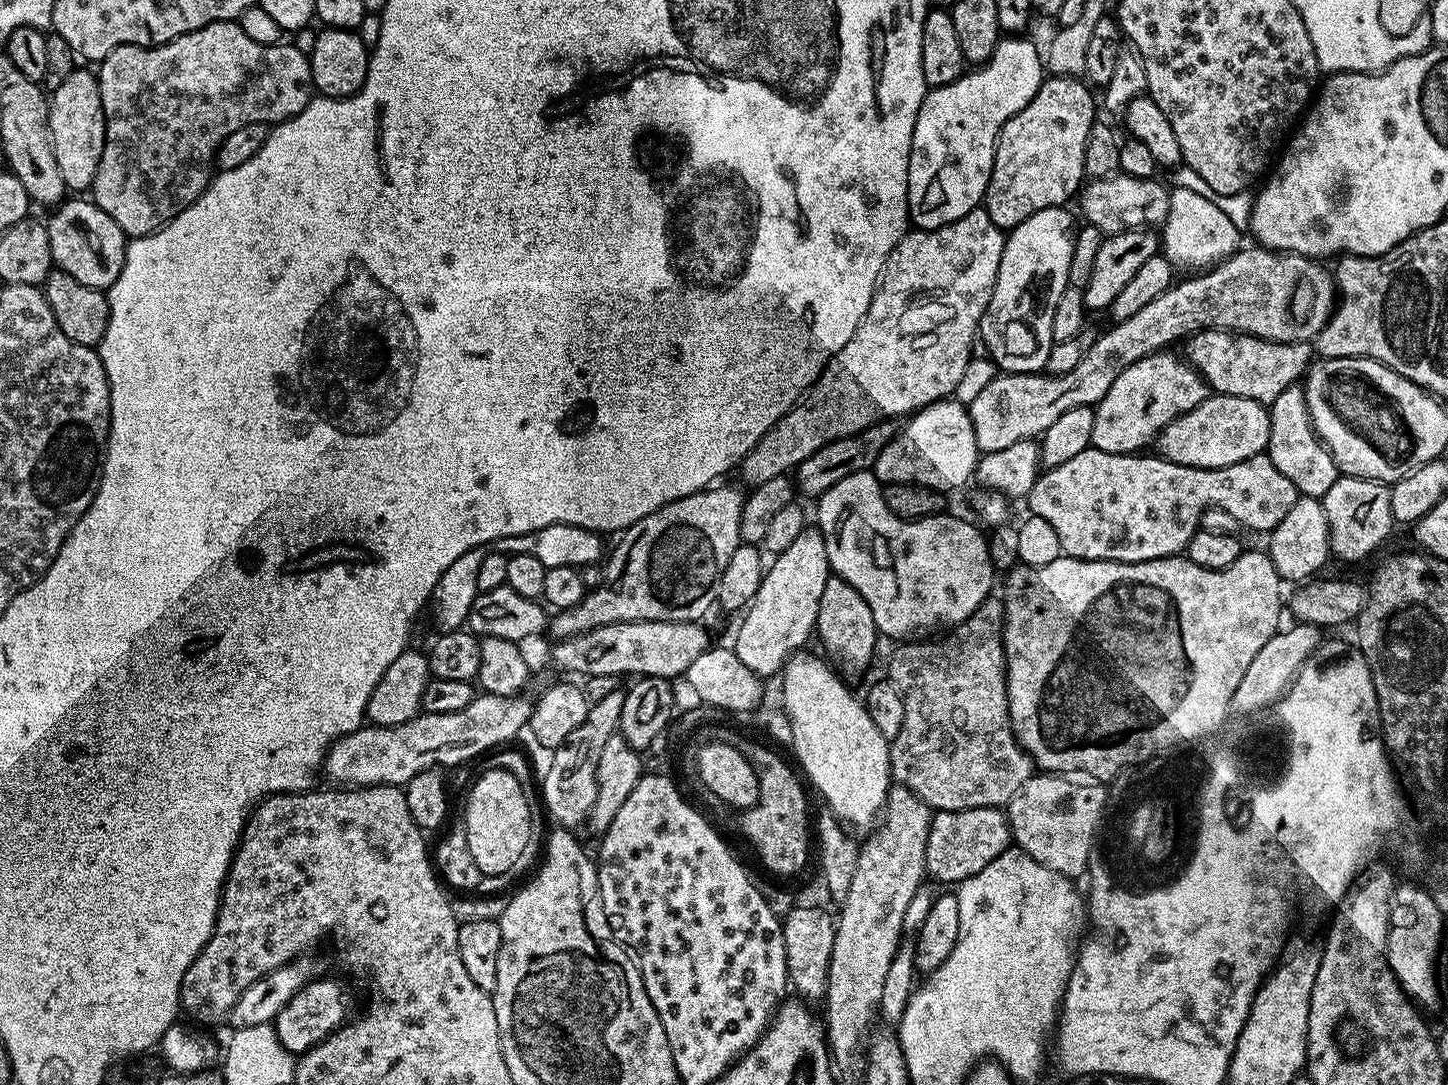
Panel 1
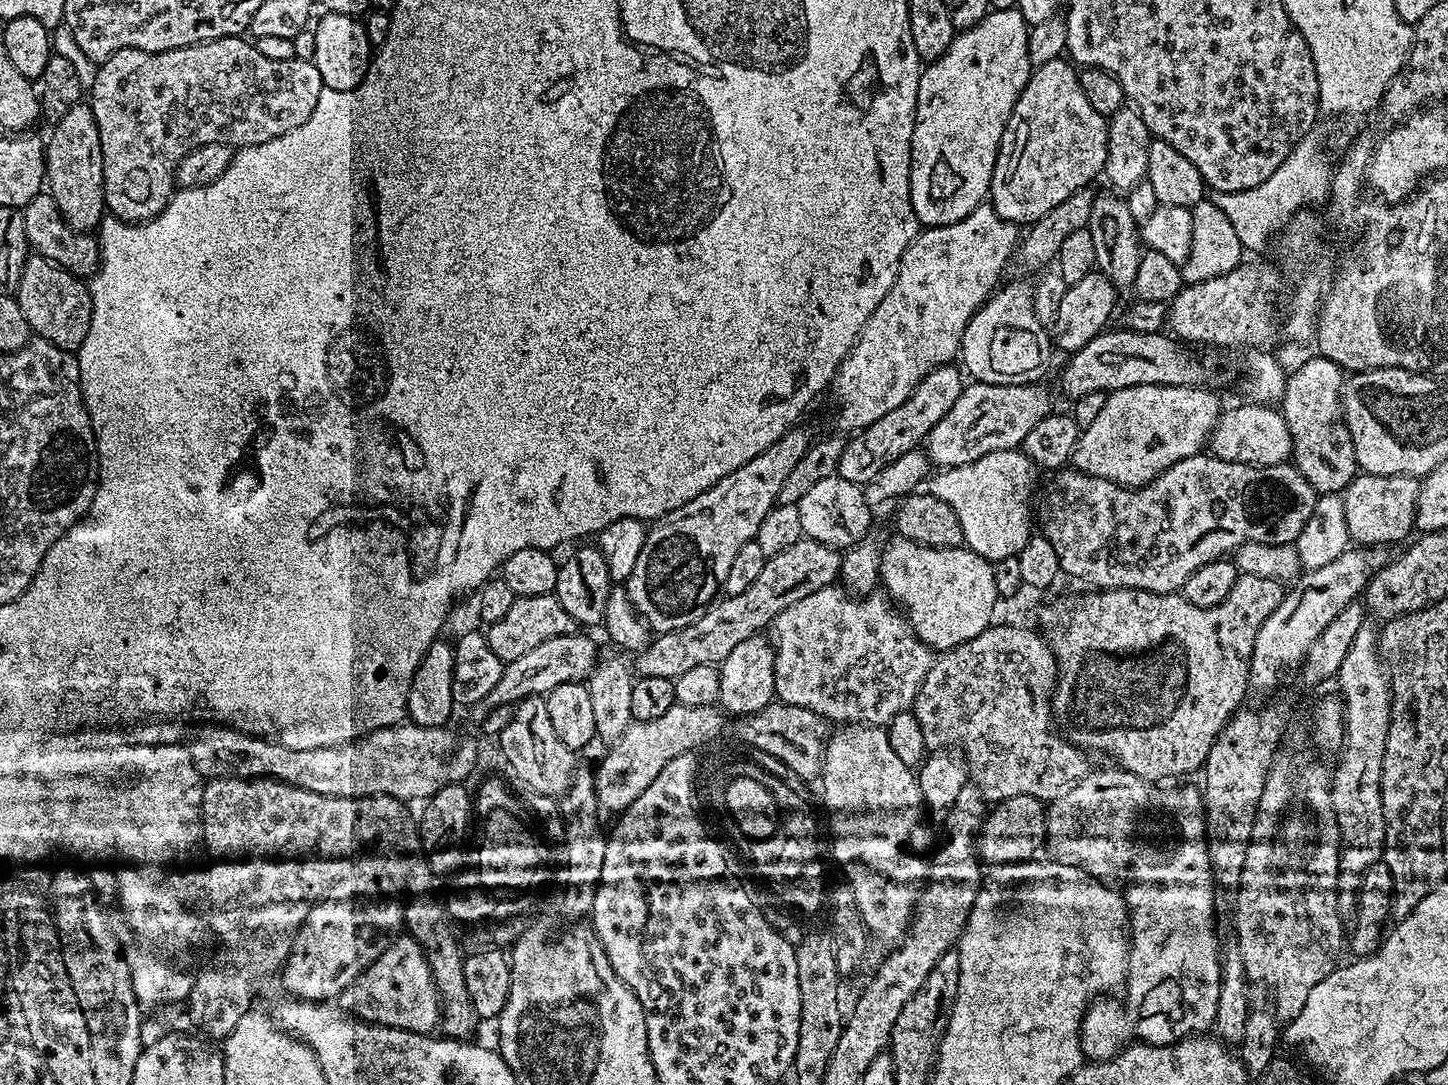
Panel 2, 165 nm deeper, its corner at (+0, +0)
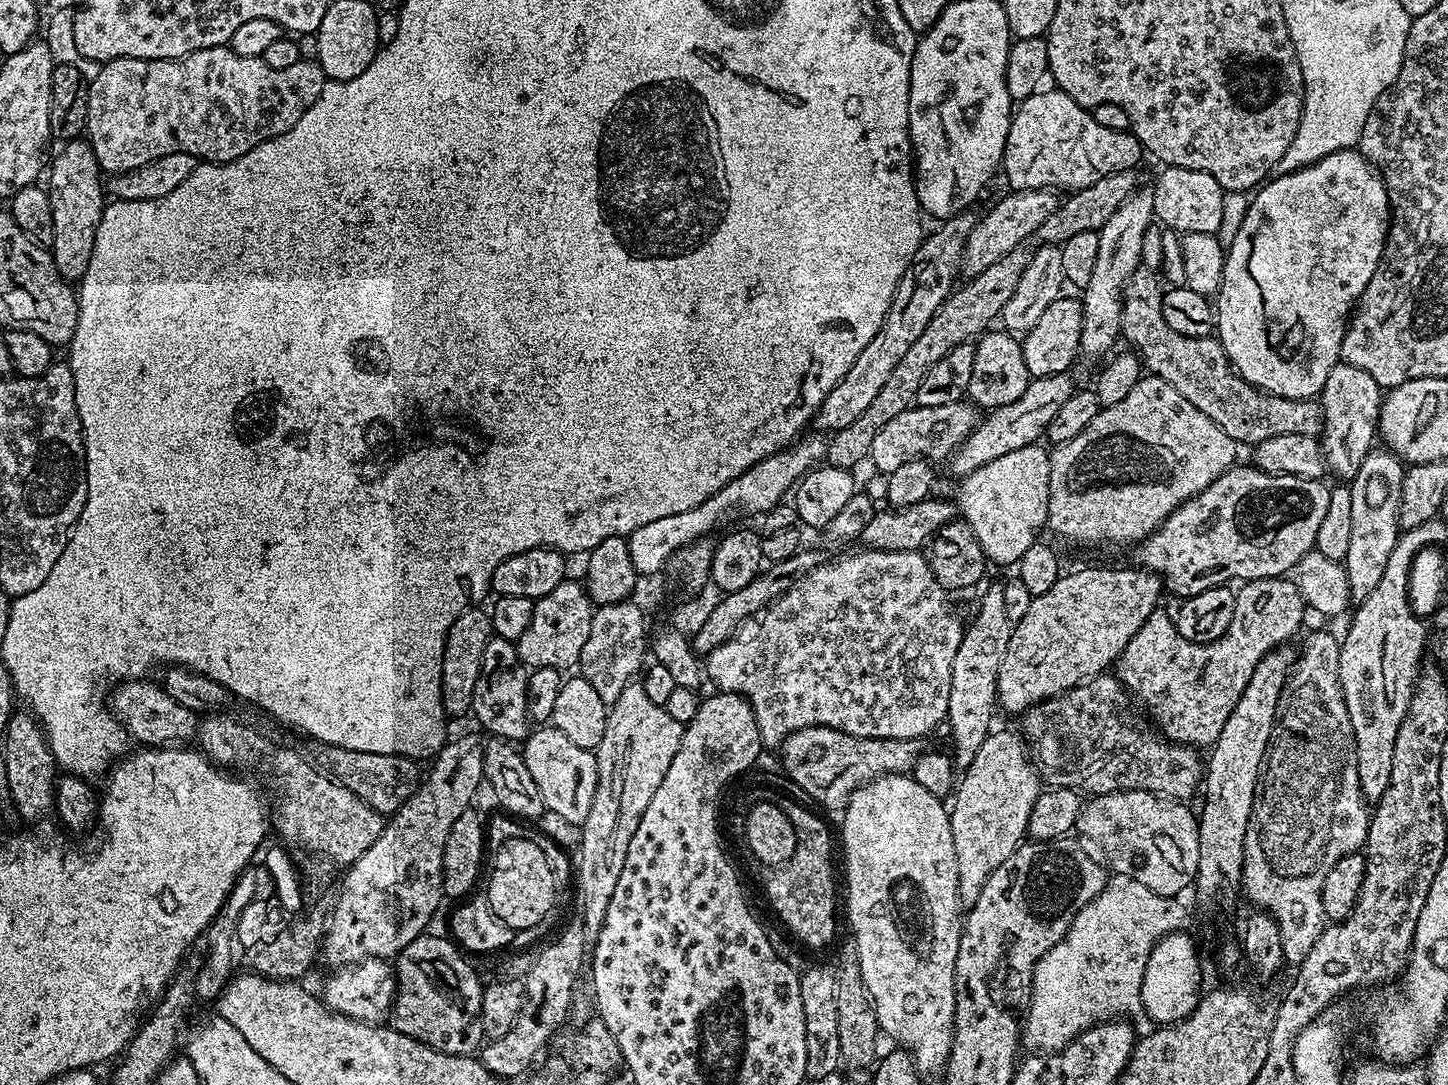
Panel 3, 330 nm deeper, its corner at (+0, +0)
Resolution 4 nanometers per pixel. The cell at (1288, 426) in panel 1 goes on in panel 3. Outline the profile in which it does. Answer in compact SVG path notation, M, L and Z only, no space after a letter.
M1341 362L1330 370L1330 378L1326 378L1326 386L1318 399L1324 412L1322 447L1327 471L1340 479L1337 481L1351 482L1358 474L1358 466L1362 466L1368 453L1373 451L1372 439L1375 441L1378 436L1382 390L1366 370Z

